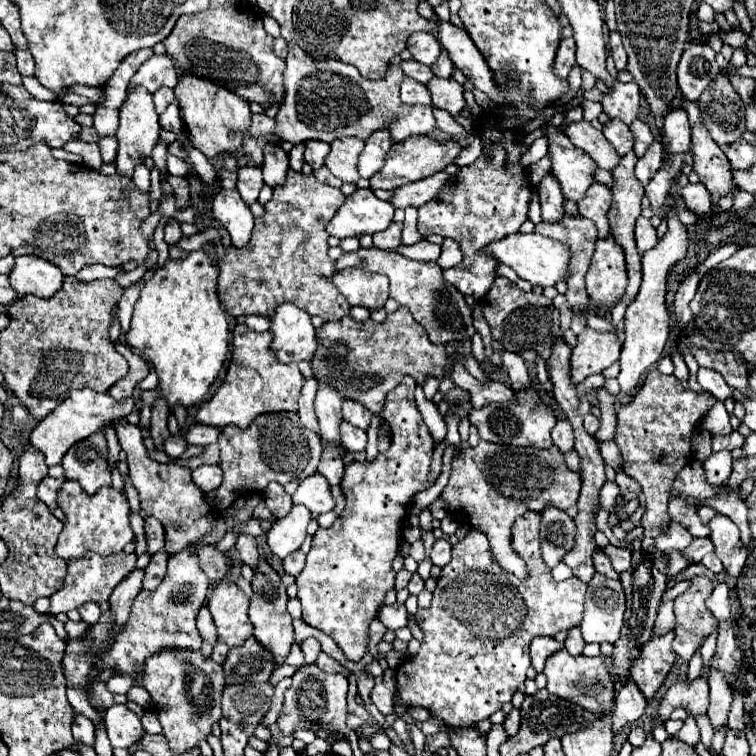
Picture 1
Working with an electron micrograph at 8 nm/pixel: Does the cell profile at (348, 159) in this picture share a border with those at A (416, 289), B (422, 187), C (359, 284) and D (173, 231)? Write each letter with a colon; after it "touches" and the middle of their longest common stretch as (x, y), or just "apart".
A: apart
B: apart
C: apart
D: apart

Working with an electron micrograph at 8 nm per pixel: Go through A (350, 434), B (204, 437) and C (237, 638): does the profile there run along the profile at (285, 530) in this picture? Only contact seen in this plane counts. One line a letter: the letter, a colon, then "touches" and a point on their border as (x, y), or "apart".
A: apart
B: apart
C: apart

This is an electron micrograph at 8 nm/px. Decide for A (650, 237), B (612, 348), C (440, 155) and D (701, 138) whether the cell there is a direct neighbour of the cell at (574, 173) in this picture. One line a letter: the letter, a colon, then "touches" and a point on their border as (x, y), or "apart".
A: apart
B: apart
C: apart
D: apart

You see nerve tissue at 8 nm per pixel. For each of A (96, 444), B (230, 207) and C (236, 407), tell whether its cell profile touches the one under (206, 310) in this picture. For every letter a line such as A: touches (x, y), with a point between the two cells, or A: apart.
A: apart
B: apart
C: touches (230, 343)

